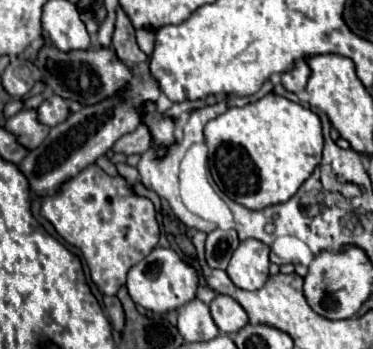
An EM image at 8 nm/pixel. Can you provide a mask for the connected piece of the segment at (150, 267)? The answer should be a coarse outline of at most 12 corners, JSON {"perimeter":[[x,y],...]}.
{"perimeter":[[154,248],[128,272],[136,304],[156,314],[196,296],[198,276]]}

